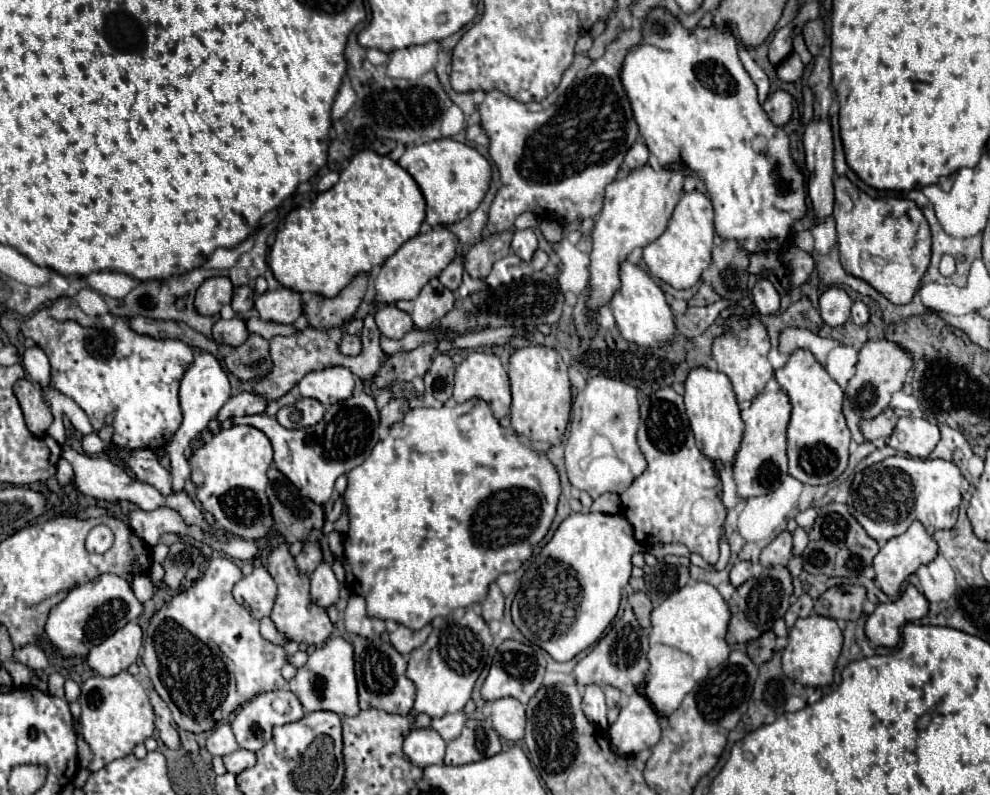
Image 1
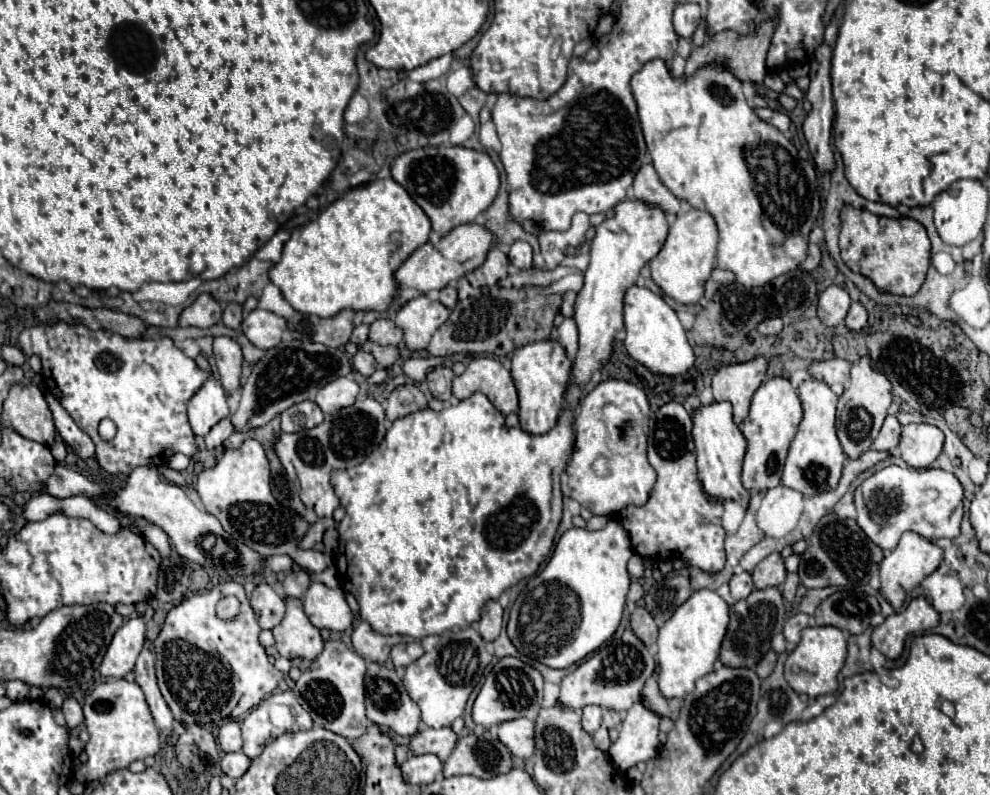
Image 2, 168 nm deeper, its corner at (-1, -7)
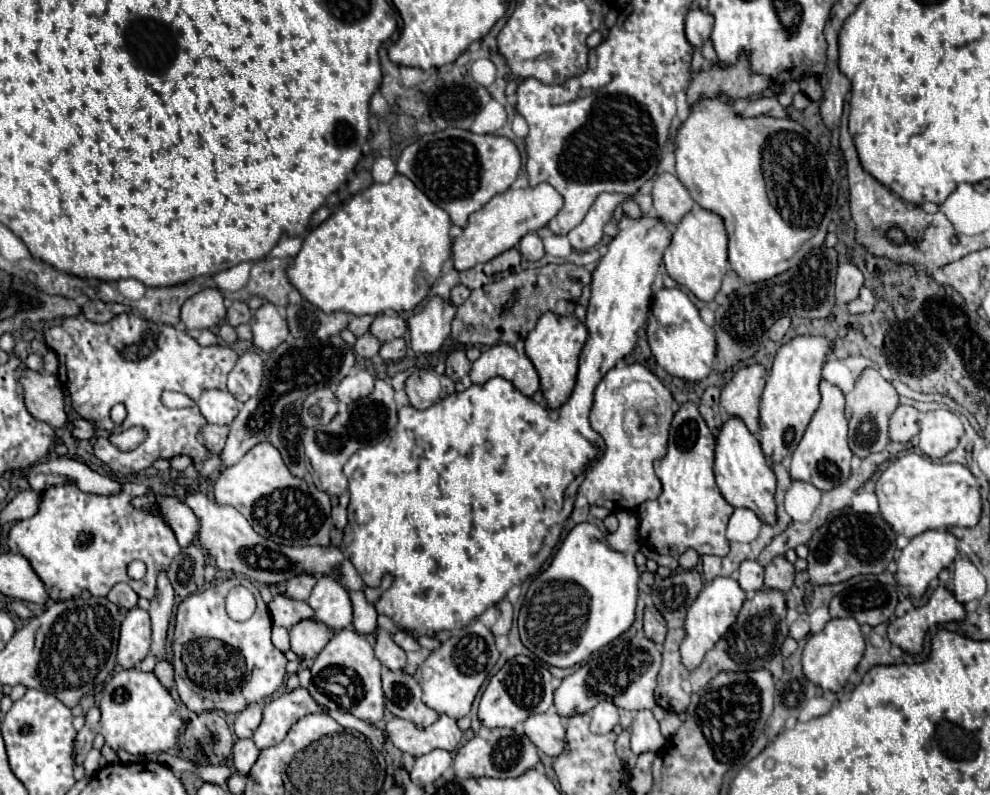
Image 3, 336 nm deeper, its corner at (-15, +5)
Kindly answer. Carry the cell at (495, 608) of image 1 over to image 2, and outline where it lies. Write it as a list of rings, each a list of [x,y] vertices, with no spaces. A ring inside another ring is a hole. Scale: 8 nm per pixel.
[[[488,601],[480,619],[478,633],[484,641],[494,641],[502,629],[502,607],[498,601]]]

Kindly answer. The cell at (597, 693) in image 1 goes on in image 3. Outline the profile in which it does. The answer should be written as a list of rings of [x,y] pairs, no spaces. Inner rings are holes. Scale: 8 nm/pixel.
[[[600,701],[600,705],[596,705],[590,711],[592,717],[592,725],[590,729],[594,733],[610,733],[612,727],[618,723],[618,707],[612,705],[612,701]]]

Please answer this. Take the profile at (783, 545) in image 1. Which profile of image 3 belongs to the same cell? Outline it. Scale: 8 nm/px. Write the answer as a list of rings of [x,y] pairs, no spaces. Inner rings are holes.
[[[774,557],[768,565],[766,565],[766,577],[764,583],[768,589],[780,589],[780,591],[788,591],[794,583],[794,575],[796,569],[794,565],[784,557]]]

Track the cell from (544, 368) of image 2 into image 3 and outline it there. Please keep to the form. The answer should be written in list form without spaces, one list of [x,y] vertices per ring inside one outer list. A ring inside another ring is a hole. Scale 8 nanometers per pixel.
[[[544,313],[536,327],[526,337],[526,355],[536,367],[540,375],[540,391],[546,399],[548,409],[558,409],[564,405],[574,389],[576,373],[578,373],[578,357],[588,339],[588,331],[584,323],[576,317],[562,317],[556,313]]]

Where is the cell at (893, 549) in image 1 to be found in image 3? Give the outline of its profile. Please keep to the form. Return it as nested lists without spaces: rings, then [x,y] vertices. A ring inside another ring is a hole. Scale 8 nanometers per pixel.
[[[928,529],[928,531],[924,531],[924,533],[916,535],[916,537],[900,551],[900,557],[898,557],[898,561],[896,561],[896,565],[898,565],[896,581],[898,581],[904,589],[908,589],[908,593],[910,593],[912,597],[918,599],[918,597],[924,595],[928,583],[930,583],[934,577],[938,577],[938,573],[954,561],[956,553],[958,553],[958,549],[956,549],[956,537],[954,537],[952,533]]]

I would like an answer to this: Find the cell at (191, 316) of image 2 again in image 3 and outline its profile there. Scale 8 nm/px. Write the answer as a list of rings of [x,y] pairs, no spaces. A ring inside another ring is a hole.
[[[216,287],[202,289],[182,307],[182,323],[188,329],[212,329],[226,321],[224,297]]]

